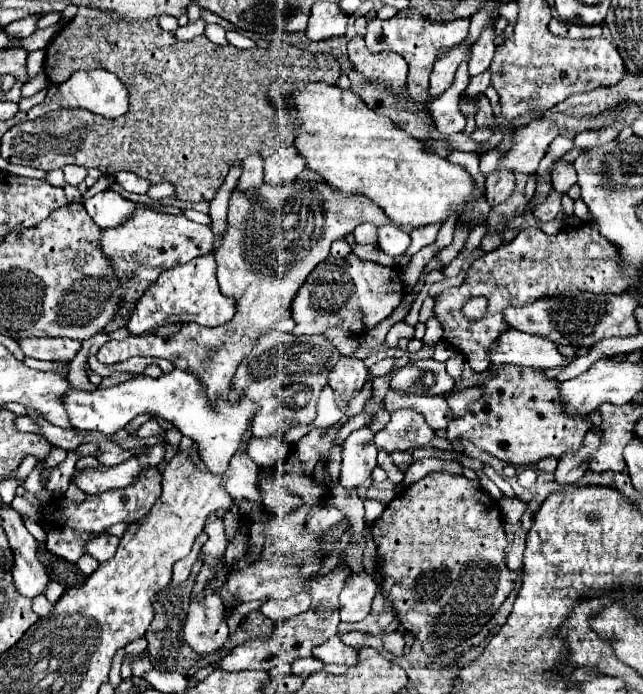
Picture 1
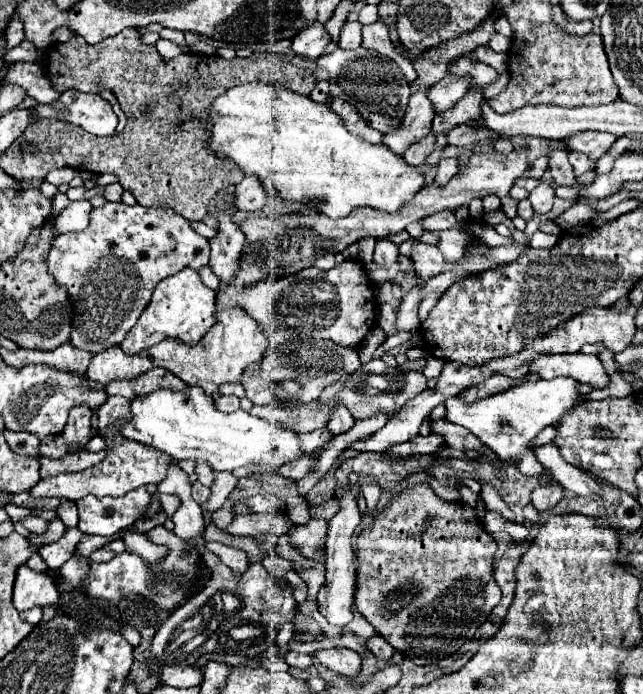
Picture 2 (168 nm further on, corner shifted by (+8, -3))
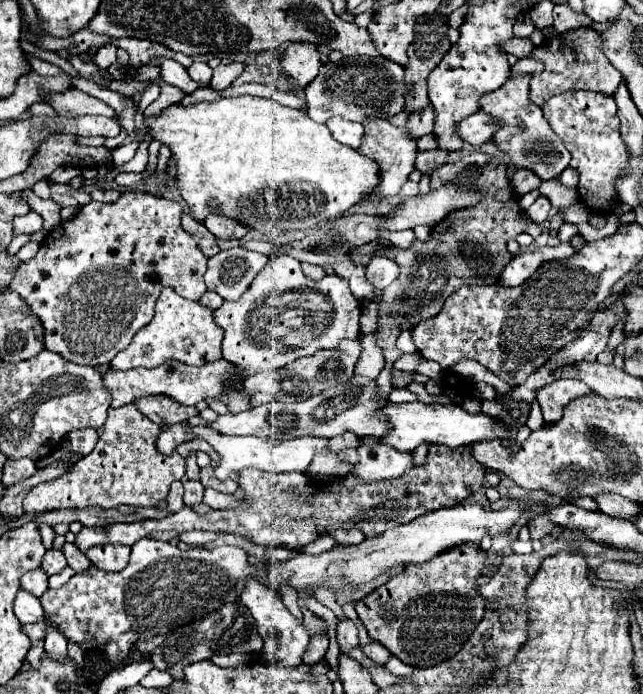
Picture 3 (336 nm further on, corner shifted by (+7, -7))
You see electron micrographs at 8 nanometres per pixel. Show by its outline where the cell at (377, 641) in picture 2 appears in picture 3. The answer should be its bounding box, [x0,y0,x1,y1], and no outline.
[361,641,391,665]

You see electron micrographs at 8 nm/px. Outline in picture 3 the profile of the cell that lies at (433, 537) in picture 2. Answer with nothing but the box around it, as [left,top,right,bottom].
[357,545,487,667]

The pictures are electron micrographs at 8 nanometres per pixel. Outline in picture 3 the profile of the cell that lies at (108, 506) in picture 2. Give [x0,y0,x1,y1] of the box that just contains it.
[167,481,185,513]

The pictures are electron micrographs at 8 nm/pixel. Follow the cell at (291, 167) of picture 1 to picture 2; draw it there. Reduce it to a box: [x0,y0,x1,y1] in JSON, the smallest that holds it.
[234,175,268,211]

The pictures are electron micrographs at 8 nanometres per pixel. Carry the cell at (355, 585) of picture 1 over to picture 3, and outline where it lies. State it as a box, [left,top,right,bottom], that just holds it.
[337,619,359,653]

